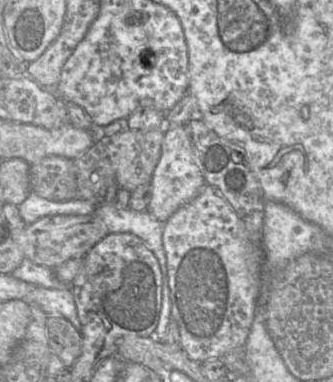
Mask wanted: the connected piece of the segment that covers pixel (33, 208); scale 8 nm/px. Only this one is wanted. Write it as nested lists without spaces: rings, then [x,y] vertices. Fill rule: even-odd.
[[[34,191],[18,205],[23,221],[33,224],[44,216],[53,215],[90,215],[96,205],[88,200],[52,201],[40,197]]]

